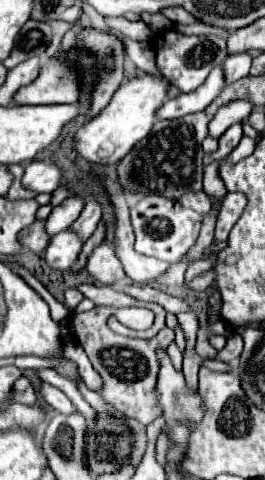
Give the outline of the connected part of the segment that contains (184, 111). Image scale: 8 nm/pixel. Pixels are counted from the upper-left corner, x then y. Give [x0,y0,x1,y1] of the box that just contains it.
[155,66,225,120]

